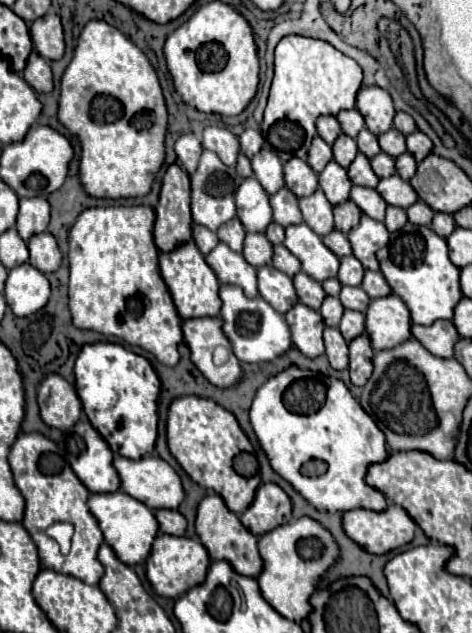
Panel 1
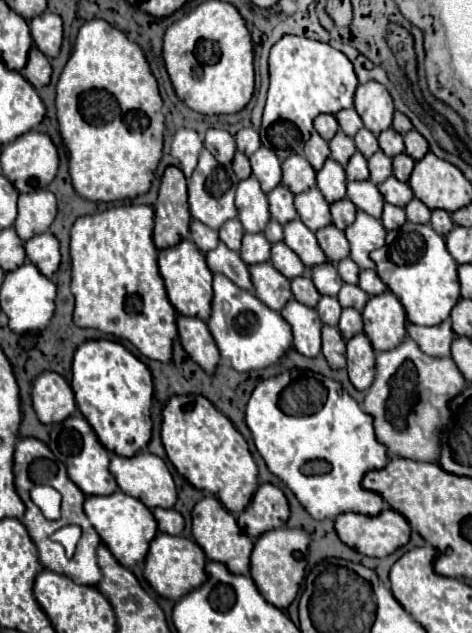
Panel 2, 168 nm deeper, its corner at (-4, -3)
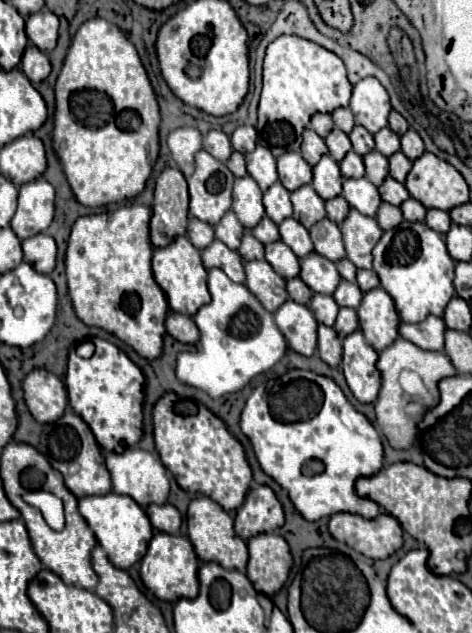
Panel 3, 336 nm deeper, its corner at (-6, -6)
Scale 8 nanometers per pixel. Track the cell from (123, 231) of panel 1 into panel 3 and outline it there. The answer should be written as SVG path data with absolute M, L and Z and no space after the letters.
M128 204L116 208L114 212L78 218L72 226L70 240L68 240L66 278L68 278L68 290L76 316L86 326L108 330L122 342L130 344L142 358L154 360L162 354L162 346L164 346L168 300L152 274L154 248L150 244L150 216L152 212L148 206Z

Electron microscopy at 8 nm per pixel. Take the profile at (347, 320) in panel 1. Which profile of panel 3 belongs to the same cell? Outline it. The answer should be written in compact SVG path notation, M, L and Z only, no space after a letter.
M340 308L334 330L338 332L340 338L346 338L354 330L358 330L358 314L356 314L356 310L354 308Z

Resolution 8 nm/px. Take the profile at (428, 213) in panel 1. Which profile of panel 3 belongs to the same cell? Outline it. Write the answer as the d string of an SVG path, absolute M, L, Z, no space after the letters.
M410 198L410 200L406 200L406 204L400 204L400 210L402 210L402 214L404 214L404 218L408 220L408 222L424 222L426 220L426 208L418 202L418 200L414 200L414 198Z

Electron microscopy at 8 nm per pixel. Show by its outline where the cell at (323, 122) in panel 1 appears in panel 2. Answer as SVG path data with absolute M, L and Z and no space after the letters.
M318 115L316 121L314 121L314 129L316 129L326 141L330 141L330 139L336 135L336 131L340 129L340 125L338 125L338 121L336 121L334 115Z

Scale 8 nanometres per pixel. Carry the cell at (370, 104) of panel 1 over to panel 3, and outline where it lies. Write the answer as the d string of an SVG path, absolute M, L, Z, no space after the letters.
M374 78L360 80L354 86L350 108L356 116L356 124L362 124L372 134L388 126L388 116L392 112L388 92Z

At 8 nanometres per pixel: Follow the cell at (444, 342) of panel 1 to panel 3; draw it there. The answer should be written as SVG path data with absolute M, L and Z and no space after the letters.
M428 316L424 322L418 322L418 324L402 322L398 332L402 338L414 342L422 350L444 350L446 324L438 316Z

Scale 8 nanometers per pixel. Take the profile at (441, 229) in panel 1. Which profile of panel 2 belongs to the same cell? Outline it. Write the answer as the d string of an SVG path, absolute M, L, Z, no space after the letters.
M434 209L434 211L432 211L430 225L432 225L432 229L434 229L436 233L440 233L440 235L446 235L446 233L454 227L450 213L448 213L448 211L442 211L442 209Z

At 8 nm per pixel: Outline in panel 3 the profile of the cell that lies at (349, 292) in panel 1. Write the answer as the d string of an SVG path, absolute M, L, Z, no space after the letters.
M342 280L334 292L334 300L340 304L340 306L348 306L348 308L358 308L360 302L362 302L362 290L358 288L358 284L352 284L352 282L346 282Z

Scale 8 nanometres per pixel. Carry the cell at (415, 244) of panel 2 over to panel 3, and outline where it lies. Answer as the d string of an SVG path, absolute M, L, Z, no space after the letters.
M404 220L400 232L398 228L392 228L382 234L372 256L374 272L378 274L382 288L394 298L402 322L418 324L428 316L444 316L448 302L456 296L452 284L456 262L450 260L442 234L428 228L424 222Z

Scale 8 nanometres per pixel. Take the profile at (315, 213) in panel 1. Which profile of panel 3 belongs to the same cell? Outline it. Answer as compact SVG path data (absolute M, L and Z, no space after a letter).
M308 184L298 188L292 196L290 196L292 204L294 204L294 218L304 224L308 230L326 218L326 208L324 208L324 200L316 194L316 190Z

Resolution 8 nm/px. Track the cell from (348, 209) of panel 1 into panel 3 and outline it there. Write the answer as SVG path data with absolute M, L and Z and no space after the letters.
M338 196L338 198L326 202L326 212L328 212L330 220L334 220L336 224L342 224L344 218L348 216L348 212L350 212L350 206L342 196Z

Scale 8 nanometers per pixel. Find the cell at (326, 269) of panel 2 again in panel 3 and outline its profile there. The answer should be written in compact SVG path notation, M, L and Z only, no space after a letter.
M310 254L306 258L300 260L300 278L308 284L308 288L312 292L320 292L320 294L334 294L338 284L340 284L340 276L338 276L338 268L334 262L330 262L328 258L320 256L320 254Z

